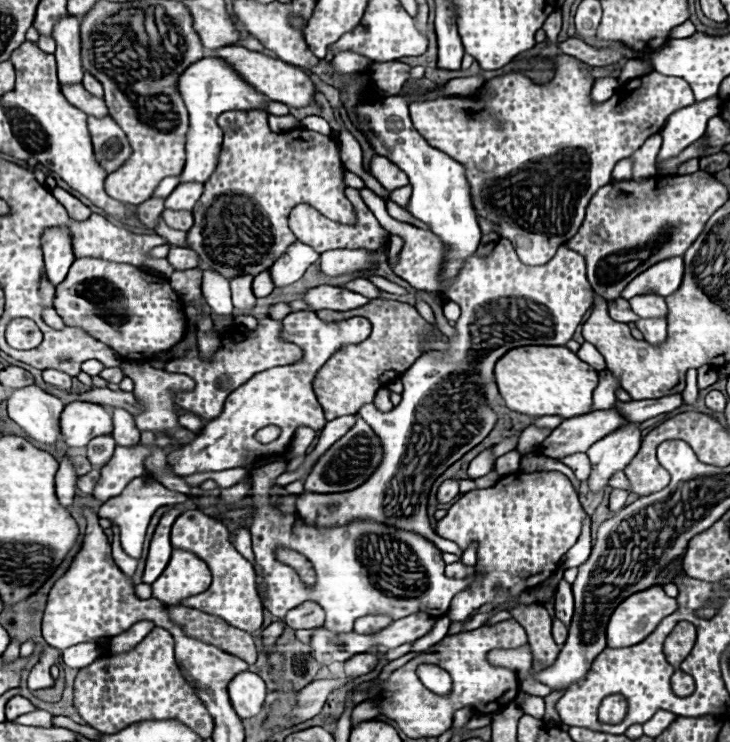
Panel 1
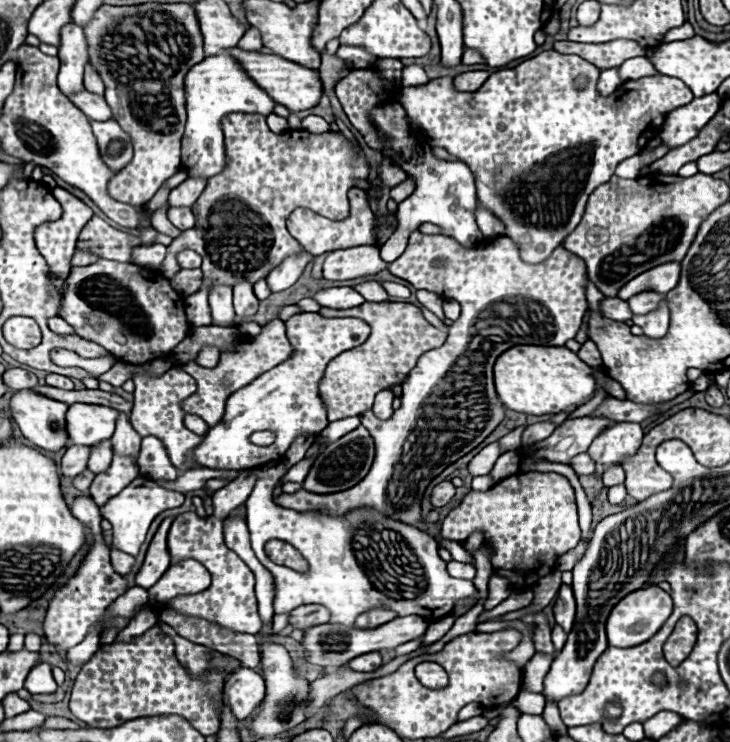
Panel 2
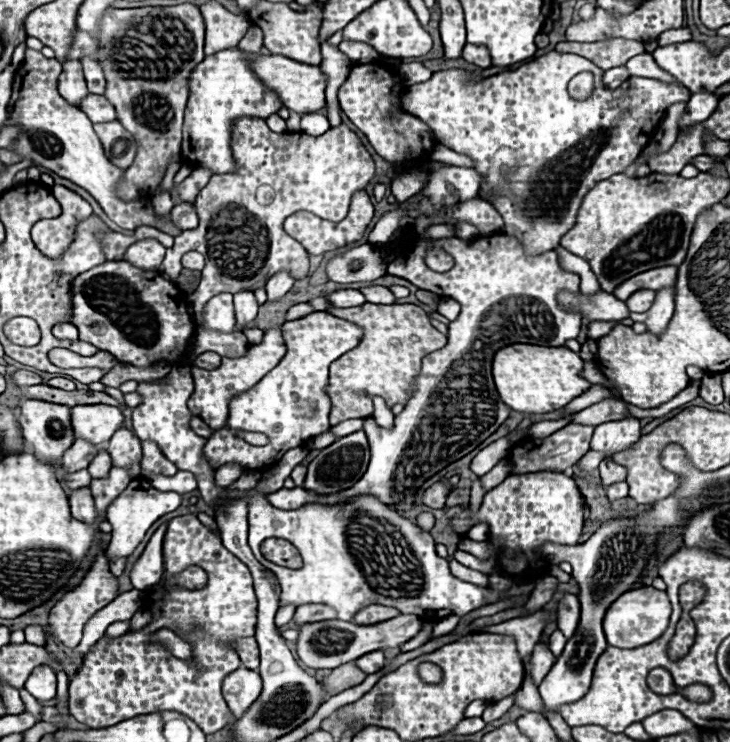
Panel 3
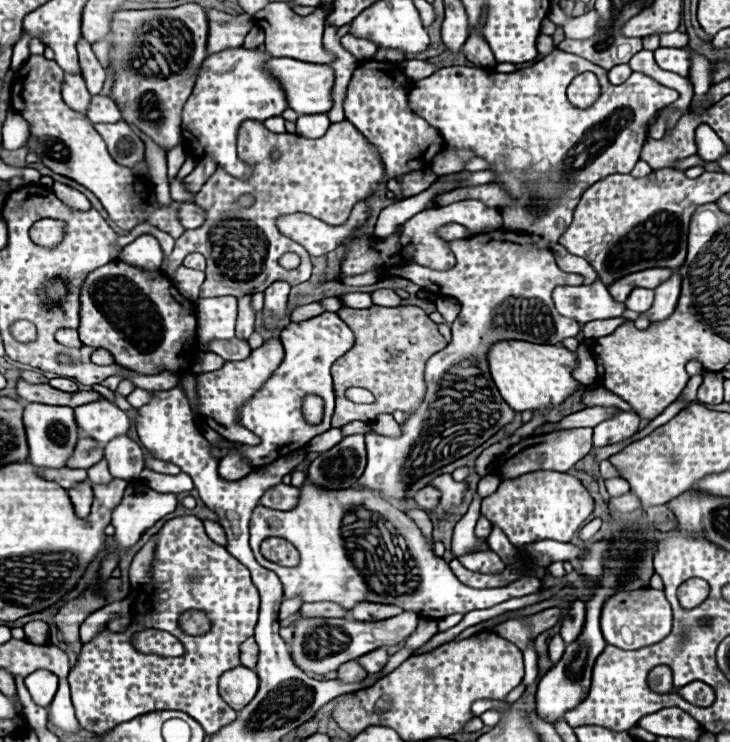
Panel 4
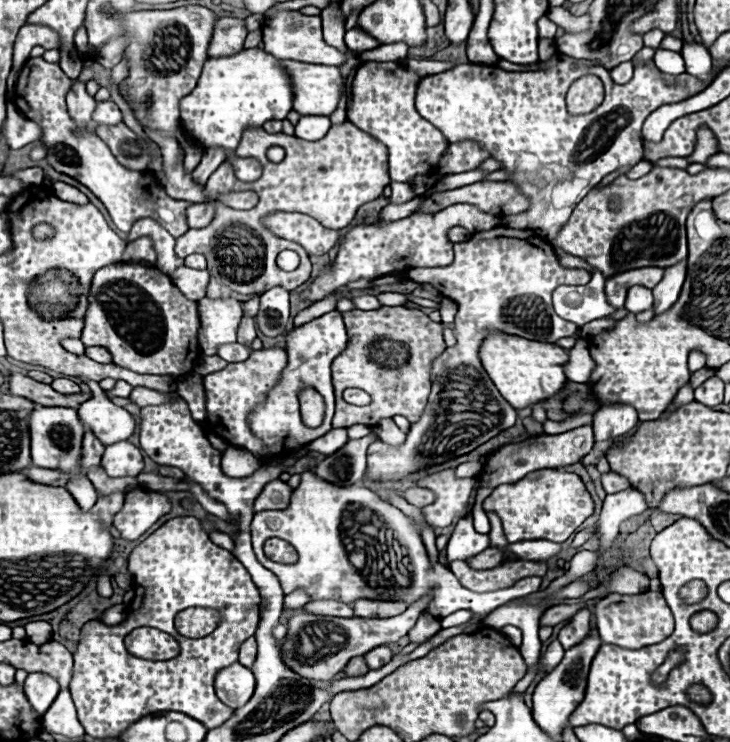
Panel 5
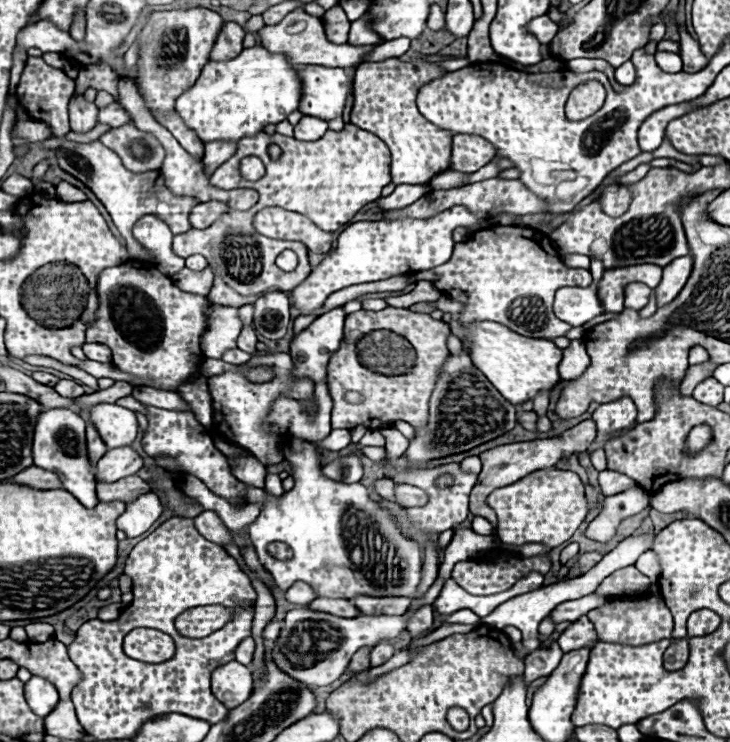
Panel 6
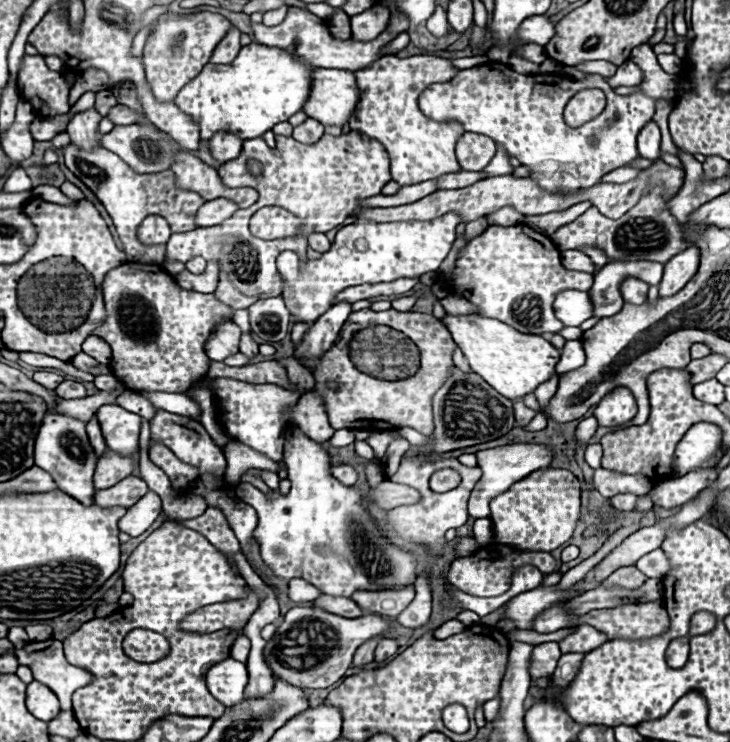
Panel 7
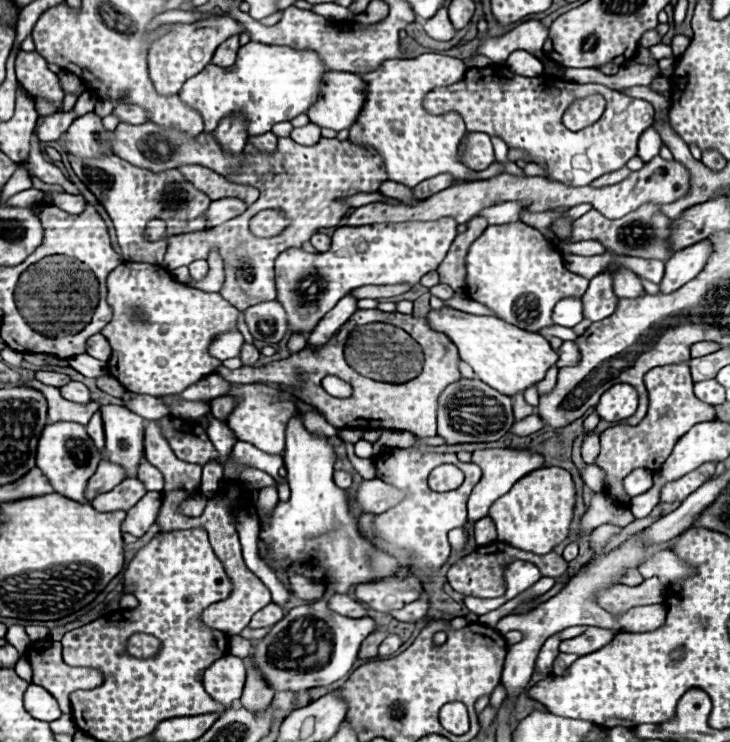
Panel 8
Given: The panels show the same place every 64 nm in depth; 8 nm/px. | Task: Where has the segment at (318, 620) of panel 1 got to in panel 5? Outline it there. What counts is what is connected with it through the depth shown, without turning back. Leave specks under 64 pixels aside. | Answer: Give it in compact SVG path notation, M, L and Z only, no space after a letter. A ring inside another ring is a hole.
M314 600L304 606L306 612L310 614L320 614L320 616L336 616L336 618L352 618L354 610L350 604L342 604L338 600Z

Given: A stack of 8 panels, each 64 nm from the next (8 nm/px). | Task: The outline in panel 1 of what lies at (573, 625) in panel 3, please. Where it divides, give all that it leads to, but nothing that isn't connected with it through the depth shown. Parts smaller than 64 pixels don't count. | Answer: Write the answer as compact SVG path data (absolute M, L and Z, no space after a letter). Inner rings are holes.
M562 580L558 584L554 600L556 600L556 618L562 620L566 626L570 626L572 612L574 612L574 598L572 598L572 588L568 582Z

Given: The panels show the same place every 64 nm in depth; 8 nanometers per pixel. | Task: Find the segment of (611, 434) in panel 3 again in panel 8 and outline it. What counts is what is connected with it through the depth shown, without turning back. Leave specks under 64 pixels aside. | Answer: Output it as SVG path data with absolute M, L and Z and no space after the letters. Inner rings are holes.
M614 384L596 404L596 412L606 422L622 422L636 412L638 392L630 384Z

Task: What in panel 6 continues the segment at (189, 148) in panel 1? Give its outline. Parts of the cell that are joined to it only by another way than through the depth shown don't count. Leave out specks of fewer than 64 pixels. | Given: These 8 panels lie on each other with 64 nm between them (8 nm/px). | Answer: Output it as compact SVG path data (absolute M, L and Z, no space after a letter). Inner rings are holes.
M252 46L252 48L244 48L232 60L208 62L202 68L202 74L196 80L196 84L190 86L190 90L186 90L182 96L178 96L176 110L184 118L184 122L196 130L202 142L240 140L244 136L256 136L268 124L282 122L284 116L298 110L300 96L302 96L302 80L298 76L298 70L288 62L288 58L282 54L268 52L264 46ZM253 157L251 163L247 163L243 159L240 163L240 170L242 170L242 176L246 176L248 180L258 180L260 176L264 176L265 174L265 167L257 157Z

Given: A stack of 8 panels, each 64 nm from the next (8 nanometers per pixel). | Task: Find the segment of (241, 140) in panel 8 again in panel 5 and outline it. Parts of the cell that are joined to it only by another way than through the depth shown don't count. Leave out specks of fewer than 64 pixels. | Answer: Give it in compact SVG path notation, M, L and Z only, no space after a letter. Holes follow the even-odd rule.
M208 148L206 152L204 152L204 156L202 156L202 162L196 166L196 170L194 170L194 180L196 182L200 182L200 184L204 184L206 180L208 180L208 176L222 164L226 160L226 150L222 150L222 148Z

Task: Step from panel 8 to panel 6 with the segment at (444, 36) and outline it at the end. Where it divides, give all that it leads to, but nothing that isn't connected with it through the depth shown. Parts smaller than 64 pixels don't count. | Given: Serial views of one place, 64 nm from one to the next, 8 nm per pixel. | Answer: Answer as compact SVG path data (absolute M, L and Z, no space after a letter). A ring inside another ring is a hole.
M438 4L430 6L430 16L428 16L428 28L430 30L444 30L444 12Z

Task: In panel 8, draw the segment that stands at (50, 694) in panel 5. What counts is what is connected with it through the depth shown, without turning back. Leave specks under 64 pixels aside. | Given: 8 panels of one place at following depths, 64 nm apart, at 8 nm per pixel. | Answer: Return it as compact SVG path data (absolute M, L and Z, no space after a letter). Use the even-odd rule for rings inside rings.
M30 684L28 690L26 690L24 708L36 720L44 720L44 722L54 722L62 716L54 696L50 696L50 692L46 692L42 686L36 686L36 684Z

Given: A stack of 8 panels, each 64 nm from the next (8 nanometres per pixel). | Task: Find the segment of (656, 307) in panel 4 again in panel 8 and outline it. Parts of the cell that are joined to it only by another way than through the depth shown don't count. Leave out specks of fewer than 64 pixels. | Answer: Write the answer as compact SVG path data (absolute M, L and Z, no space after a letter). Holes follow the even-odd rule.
M702 240L702 244L694 244L694 248L684 248L684 252L672 254L670 260L666 262L666 272L660 282L660 290L674 292L688 280L696 278L706 266L712 252L714 252L712 242Z

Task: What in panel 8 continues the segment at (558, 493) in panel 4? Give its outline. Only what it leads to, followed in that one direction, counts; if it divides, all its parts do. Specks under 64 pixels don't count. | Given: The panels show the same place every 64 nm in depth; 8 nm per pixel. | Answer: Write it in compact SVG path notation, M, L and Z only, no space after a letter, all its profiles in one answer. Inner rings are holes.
M538 468L518 480L506 496L490 506L490 518L496 522L498 540L532 554L548 554L570 530L574 510L574 482L562 468Z

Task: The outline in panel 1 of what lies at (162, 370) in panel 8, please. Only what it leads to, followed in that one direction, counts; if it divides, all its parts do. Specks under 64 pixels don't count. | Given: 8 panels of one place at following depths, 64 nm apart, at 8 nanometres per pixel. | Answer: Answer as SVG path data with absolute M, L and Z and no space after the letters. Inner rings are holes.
M78 258L70 266L70 272L62 284L56 286L56 312L62 316L66 326L80 326L92 338L110 346L120 358L144 362L156 356L158 352L170 350L186 334L186 316L182 298L170 288L168 278L154 276L134 268L130 264L114 264L98 258Z

